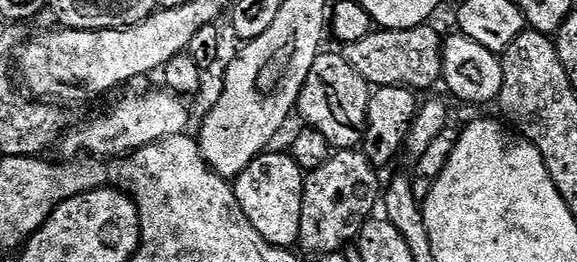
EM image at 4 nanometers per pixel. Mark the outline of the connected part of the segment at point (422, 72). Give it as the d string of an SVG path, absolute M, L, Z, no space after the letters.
M425 23L413 29L380 29L366 35L366 39L358 39L358 43L343 46L342 55L358 75L368 82L369 86L402 85L405 89L421 91L428 89L435 81L439 82L444 76L444 41L431 24Z

